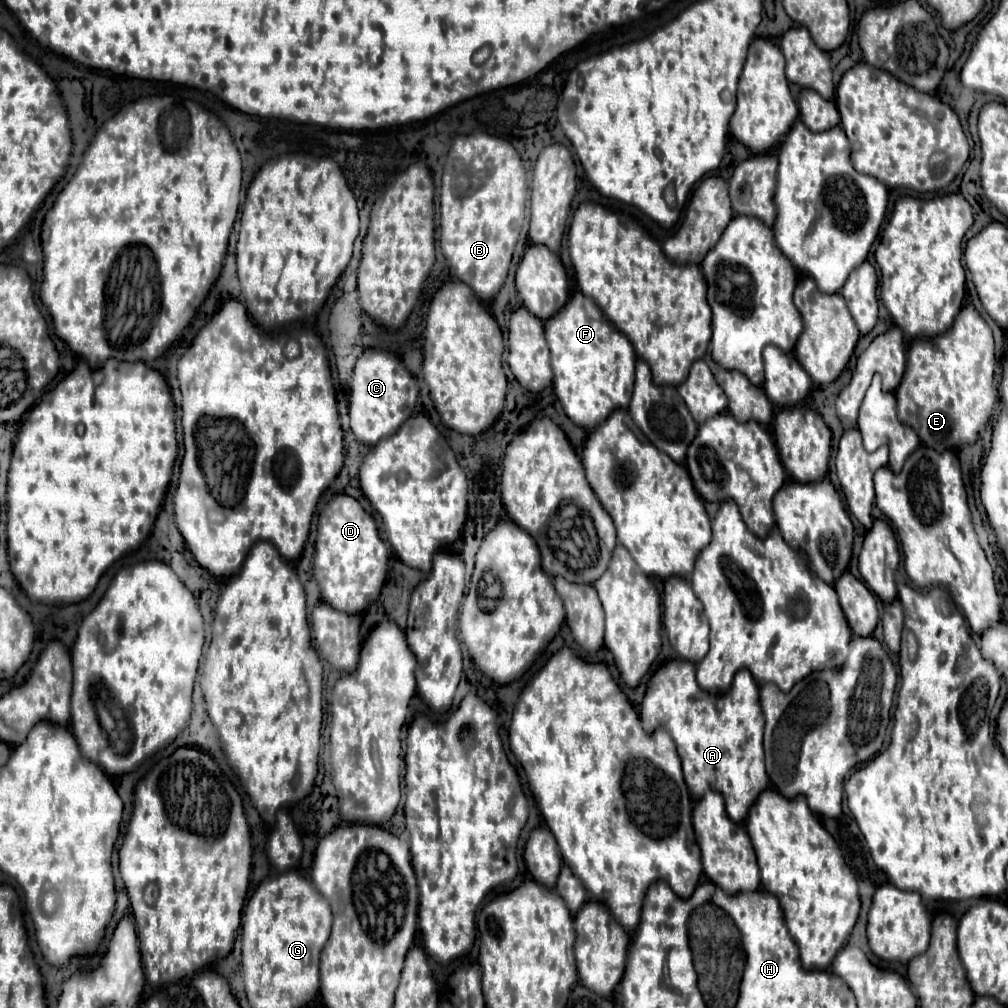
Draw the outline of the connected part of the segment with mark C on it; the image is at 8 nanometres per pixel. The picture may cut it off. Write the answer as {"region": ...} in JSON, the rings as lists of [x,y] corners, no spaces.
{"region":[[[366,348],[358,356],[354,364],[348,404],[350,428],[358,442],[376,446],[380,440],[388,438],[408,416],[412,416],[416,400],[418,400],[416,378],[406,370],[404,362],[396,354],[378,348]]]}

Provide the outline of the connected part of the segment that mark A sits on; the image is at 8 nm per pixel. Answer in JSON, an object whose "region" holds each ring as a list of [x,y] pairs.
{"region":[[[670,660],[648,680],[640,706],[640,718],[648,732],[664,726],[676,742],[682,760],[684,780],[690,792],[700,798],[706,788],[716,788],[724,796],[726,812],[734,822],[742,822],[756,796],[768,786],[764,766],[764,712],[760,708],[758,684],[750,670],[738,670],[726,694],[712,696],[696,682],[694,664]]]}

